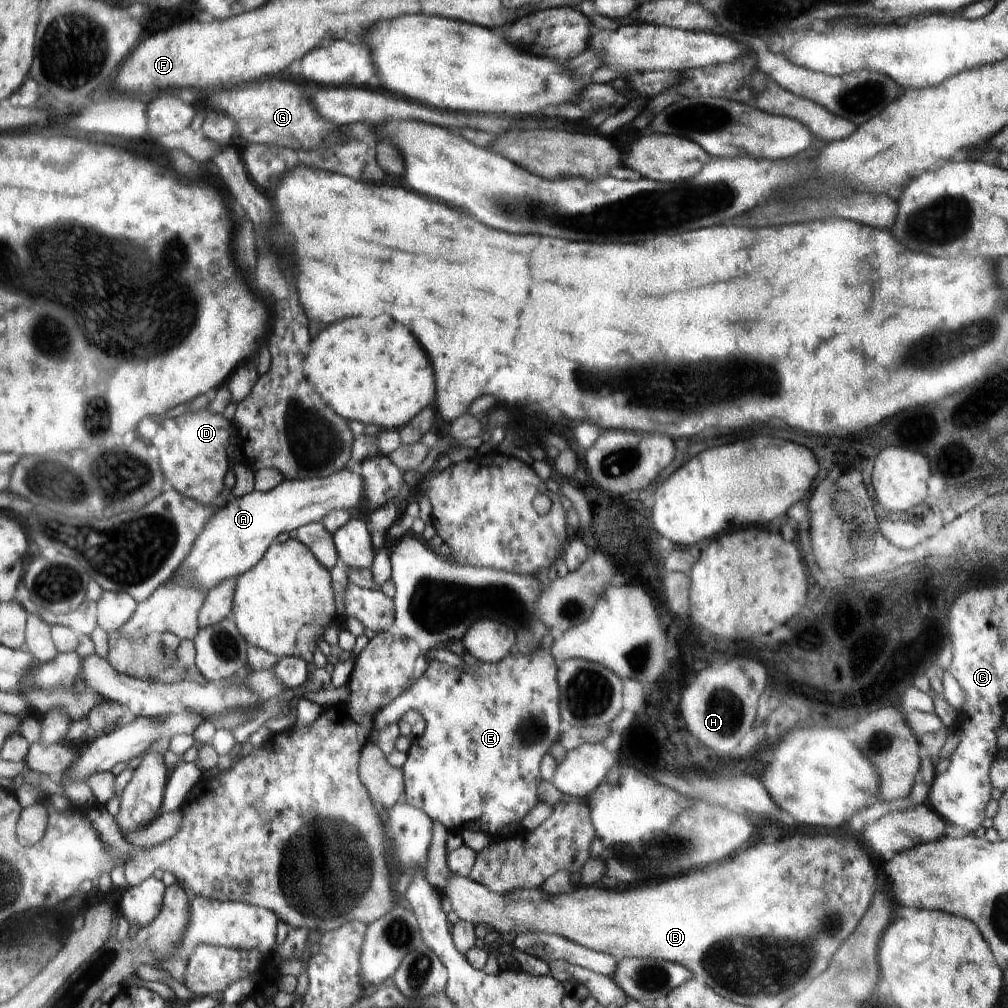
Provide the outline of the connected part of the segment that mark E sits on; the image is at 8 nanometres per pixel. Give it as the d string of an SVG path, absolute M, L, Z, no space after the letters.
M542 646L534 649L528 654L514 654L512 657L504 658L504 662L489 663L479 661L478 664L470 665L462 661L461 664L449 665L441 661L429 660L420 678L400 696L391 702L390 705L381 709L375 717L377 729L382 729L394 722L399 722L409 709L416 709L422 715L426 724L425 731L421 737L412 739L410 749L407 751L407 759L402 766L403 779L405 782L405 802L410 803L420 810L426 811L436 822L443 824L450 832L464 832L466 829L484 831L488 836L496 837L500 831L510 828L515 824L522 824L523 818L529 813L538 802L536 788L540 784L540 760L550 750L550 746L560 736L560 690L558 690L558 664L549 652Z

